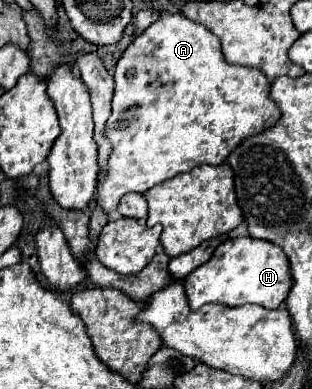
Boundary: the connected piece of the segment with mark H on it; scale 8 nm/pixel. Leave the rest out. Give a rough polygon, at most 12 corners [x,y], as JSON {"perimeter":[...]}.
{"perimeter":[[250,236],[170,260],[190,308],[278,308],[290,262]]}

